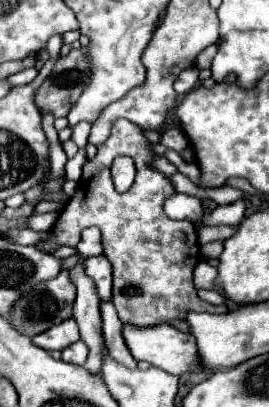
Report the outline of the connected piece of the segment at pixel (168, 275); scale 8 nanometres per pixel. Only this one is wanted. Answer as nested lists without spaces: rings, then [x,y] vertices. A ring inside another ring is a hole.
[[[116,120],[110,138],[98,146],[94,160],[88,160],[76,194],[66,202],[58,216],[58,226],[52,228],[52,238],[38,244],[50,252],[56,246],[74,246],[84,228],[98,226],[102,230],[104,254],[114,268],[114,294],[112,302],[124,324],[148,328],[156,324],[170,324],[172,320],[186,320],[188,312],[226,314],[226,306],[212,306],[198,298],[192,286],[192,270],[198,264],[200,246],[196,228],[190,220],[170,220],[164,214],[164,200],[170,196],[172,186],[168,176],[148,168],[152,150],[142,134],[142,128],[128,120]],[[116,156],[130,156],[136,164],[136,180],[128,192],[116,192],[110,176],[110,164]]]

